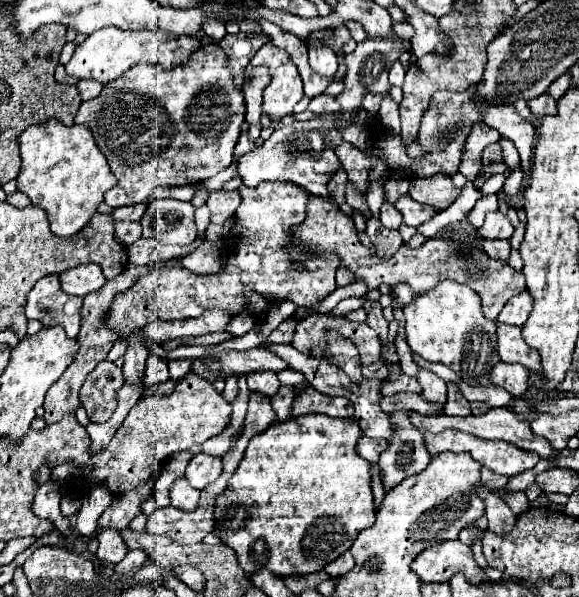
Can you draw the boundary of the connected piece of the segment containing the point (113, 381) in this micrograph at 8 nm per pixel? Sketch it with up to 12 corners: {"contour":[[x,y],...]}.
{"contour":[[108,360],[84,379],[80,401],[92,423],[112,417],[122,371]]}

